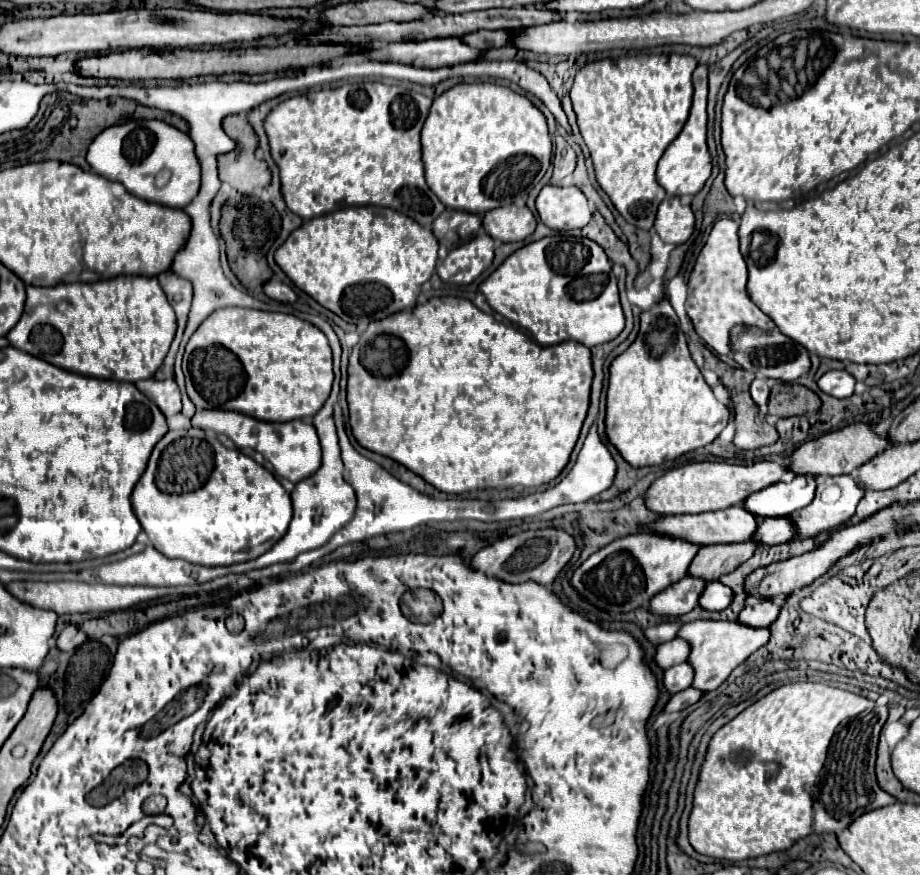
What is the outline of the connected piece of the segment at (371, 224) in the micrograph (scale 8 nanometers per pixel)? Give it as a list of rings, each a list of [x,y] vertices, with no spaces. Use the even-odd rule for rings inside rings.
[[[350,206],[304,222],[276,250],[274,260],[302,292],[364,332],[368,322],[416,306],[422,284],[434,274],[438,240],[392,208]]]

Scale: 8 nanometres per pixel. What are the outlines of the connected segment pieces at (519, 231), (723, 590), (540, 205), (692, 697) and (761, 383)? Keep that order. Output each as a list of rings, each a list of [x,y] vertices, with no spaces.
[[[502,206],[484,214],[484,230],[500,242],[520,242],[528,238],[536,228],[534,214],[524,206]]]
[[[710,582],[698,600],[698,604],[708,612],[720,612],[726,606],[730,606],[730,602],[732,602],[732,590],[722,582]]]
[[[544,186],[536,198],[536,210],[552,230],[584,228],[590,222],[590,208],[586,196],[576,186]]]
[[[686,688],[686,690],[674,694],[674,696],[668,700],[668,704],[664,706],[664,712],[678,712],[678,710],[684,710],[686,706],[698,702],[700,696],[702,696],[702,692],[698,692],[696,688]]]
[[[756,378],[756,380],[752,382],[752,386],[750,386],[750,394],[752,394],[752,400],[754,400],[760,408],[764,408],[764,406],[768,404],[768,394],[770,394],[770,388],[768,388],[766,380]]]

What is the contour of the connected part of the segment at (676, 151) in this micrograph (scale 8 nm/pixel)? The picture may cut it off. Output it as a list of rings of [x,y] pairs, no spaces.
[[[698,66],[694,70],[694,102],[690,108],[690,118],[684,124],[678,138],[670,144],[670,148],[662,154],[658,162],[658,182],[670,196],[684,196],[684,194],[698,194],[712,172],[712,158],[706,146],[706,98],[708,98],[708,68]]]

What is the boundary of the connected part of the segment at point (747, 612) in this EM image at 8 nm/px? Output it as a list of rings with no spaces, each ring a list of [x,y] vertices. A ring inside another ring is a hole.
[[[754,600],[742,608],[738,620],[742,620],[742,624],[750,624],[750,628],[768,628],[776,620],[778,610],[780,606],[772,600]]]

